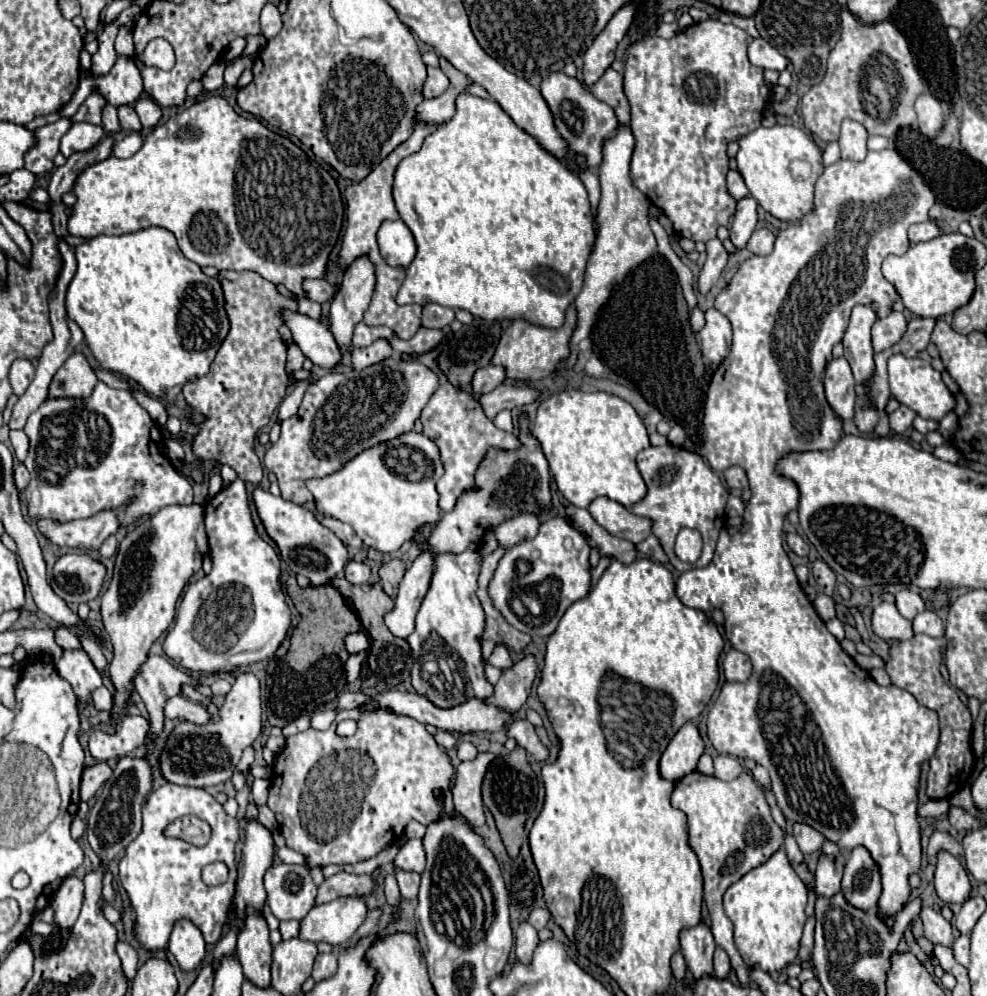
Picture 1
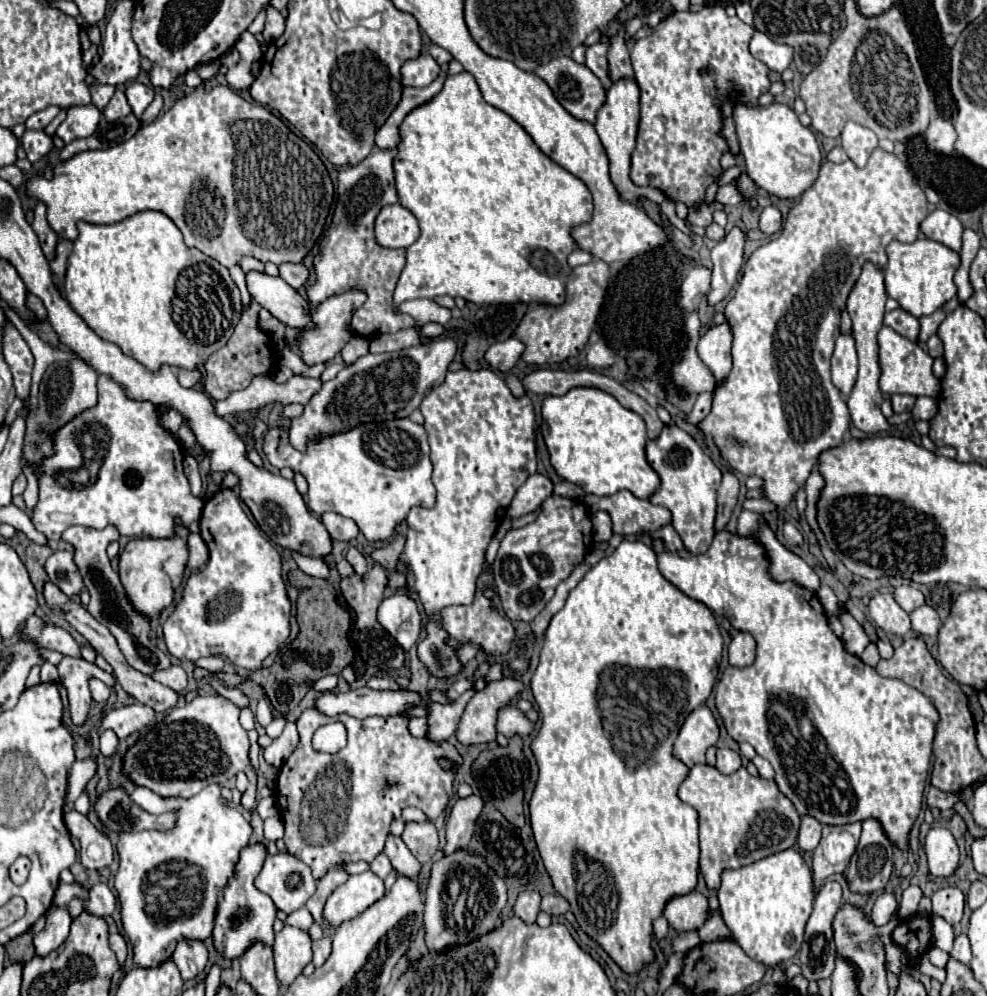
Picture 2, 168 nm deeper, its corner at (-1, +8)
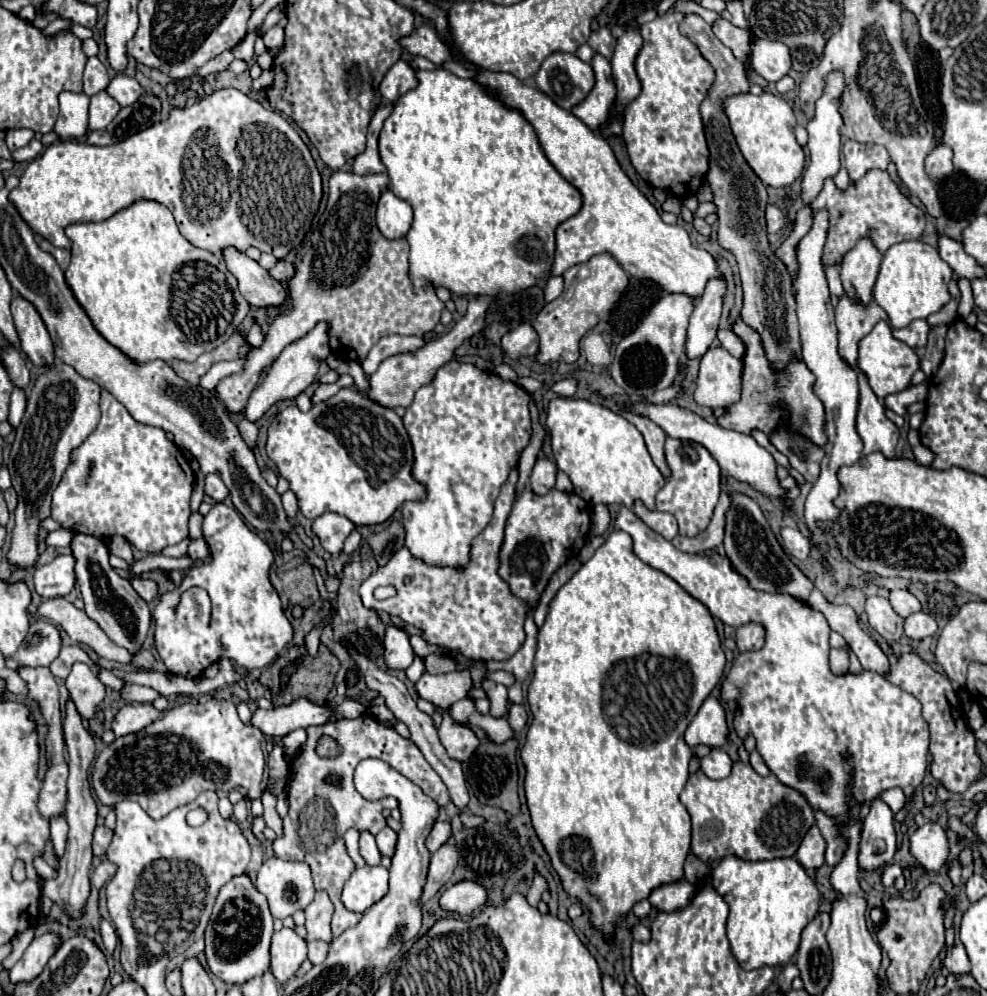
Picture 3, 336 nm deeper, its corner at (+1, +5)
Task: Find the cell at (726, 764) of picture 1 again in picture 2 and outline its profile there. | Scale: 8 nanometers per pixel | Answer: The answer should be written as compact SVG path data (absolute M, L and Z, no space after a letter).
M720 748L718 750L718 756L716 756L716 768L722 772L722 774L734 774L738 768L742 766L742 760L740 760L740 754L730 750L730 748Z

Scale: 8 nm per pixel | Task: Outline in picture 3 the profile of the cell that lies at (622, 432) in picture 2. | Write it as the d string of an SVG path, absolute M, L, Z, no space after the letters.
M560 397L560 399L554 399L548 407L546 427L550 433L550 445L552 445L552 453L558 469L568 473L574 485L574 493L580 495L586 503L592 503L592 505L618 503L618 505L632 507L634 501L642 501L650 511L654 509L654 497L664 487L666 479L660 473L660 469L652 463L648 449L644 445L642 433L630 421L626 421L620 413L614 413L608 407L602 407L598 403L590 403L584 399Z

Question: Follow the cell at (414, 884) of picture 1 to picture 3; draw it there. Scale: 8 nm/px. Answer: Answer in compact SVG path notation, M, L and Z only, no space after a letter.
M390 827L380 829L378 835L376 835L376 843L378 843L380 853L392 857L392 855L394 855L394 849L396 849L396 839L398 839L398 835L396 835L396 831L392 831Z

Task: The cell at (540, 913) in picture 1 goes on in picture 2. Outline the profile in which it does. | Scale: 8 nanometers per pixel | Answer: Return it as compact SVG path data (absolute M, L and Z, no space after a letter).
M552 894L552 896L542 896L542 904L540 904L540 910L550 914L550 916L560 916L568 910L568 902L558 896L558 894Z

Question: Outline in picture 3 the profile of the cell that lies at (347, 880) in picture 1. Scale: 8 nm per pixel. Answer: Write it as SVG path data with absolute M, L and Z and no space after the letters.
M318 891L314 901L304 909L306 913L306 941L322 939L322 941L332 941L332 931L330 931L330 917L332 917L332 901L324 891Z

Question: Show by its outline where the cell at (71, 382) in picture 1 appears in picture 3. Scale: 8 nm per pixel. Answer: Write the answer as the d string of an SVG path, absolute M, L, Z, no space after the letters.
M56 361L52 369L42 373L28 391L28 405L16 439L10 449L8 471L18 493L18 507L14 511L14 529L6 561L14 569L28 571L38 559L38 531L40 523L50 517L52 491L58 487L64 471L72 463L72 451L96 429L100 421L100 385L80 377L74 367Z

